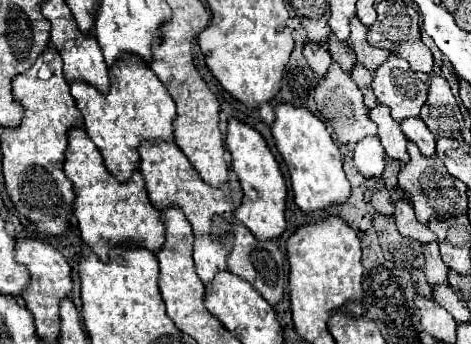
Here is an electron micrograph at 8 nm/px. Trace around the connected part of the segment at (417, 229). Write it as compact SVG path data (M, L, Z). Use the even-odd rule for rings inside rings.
M397 201L395 203L395 213L393 213L393 219L395 219L395 225L399 229L399 233L407 239L413 239L413 241L419 241L419 243L431 243L435 241L435 233L427 227L427 225L421 225L413 213L413 207L407 203L407 201Z

